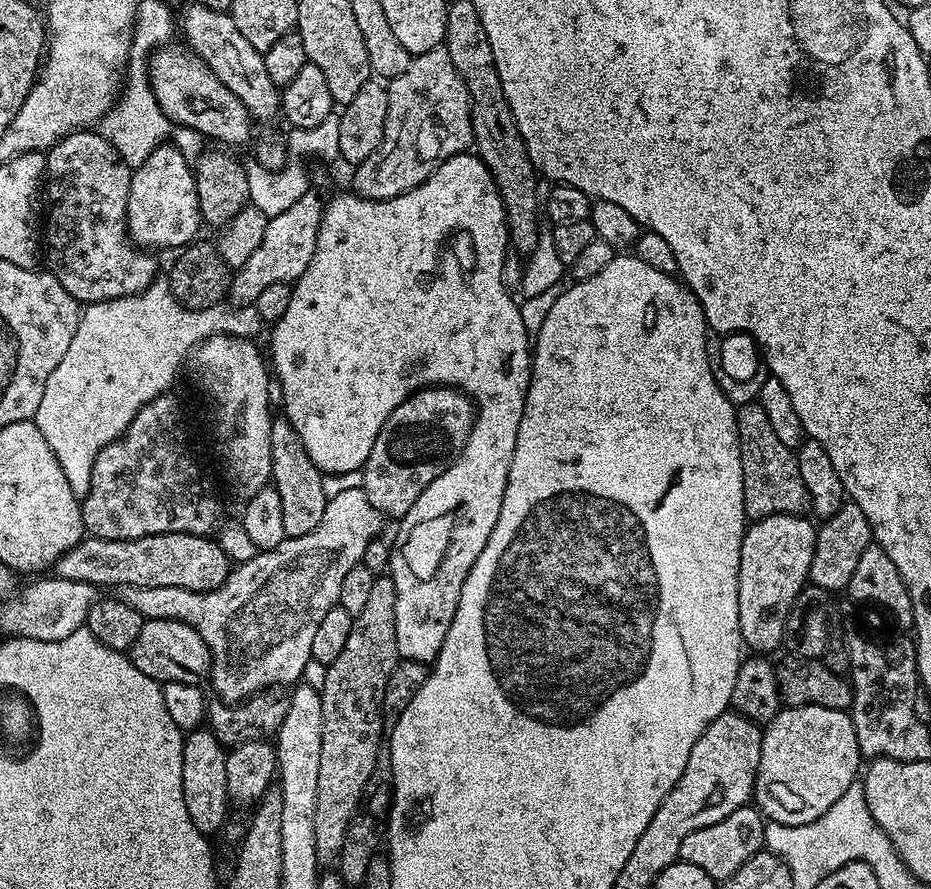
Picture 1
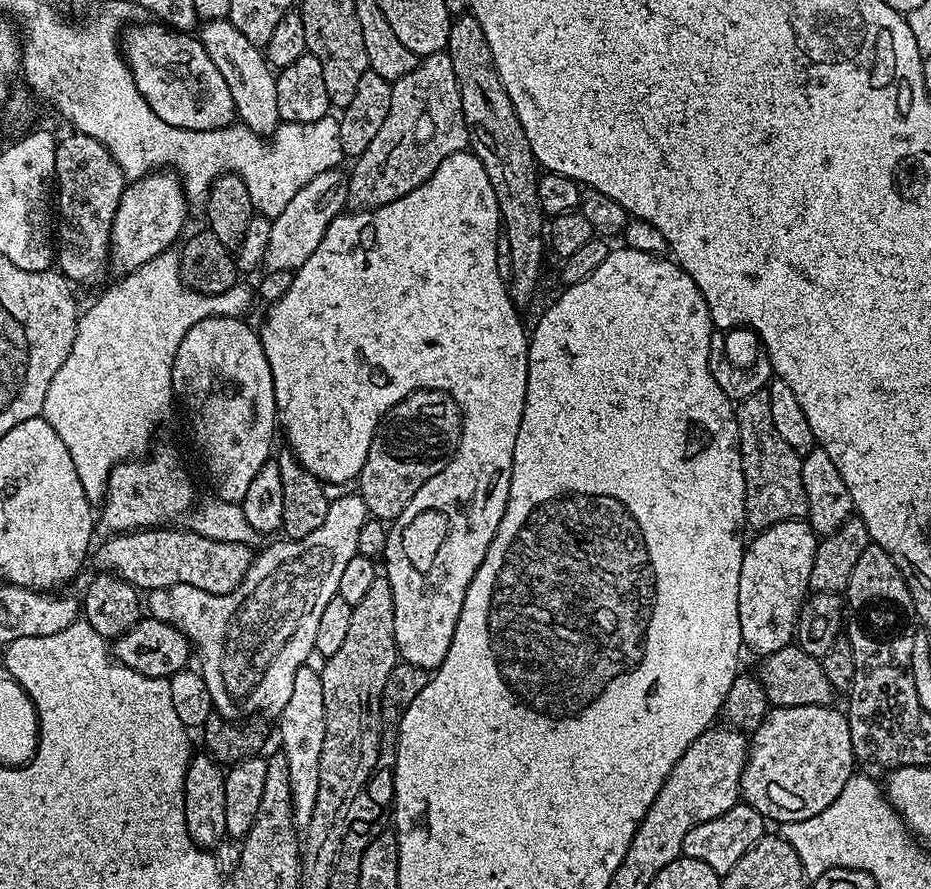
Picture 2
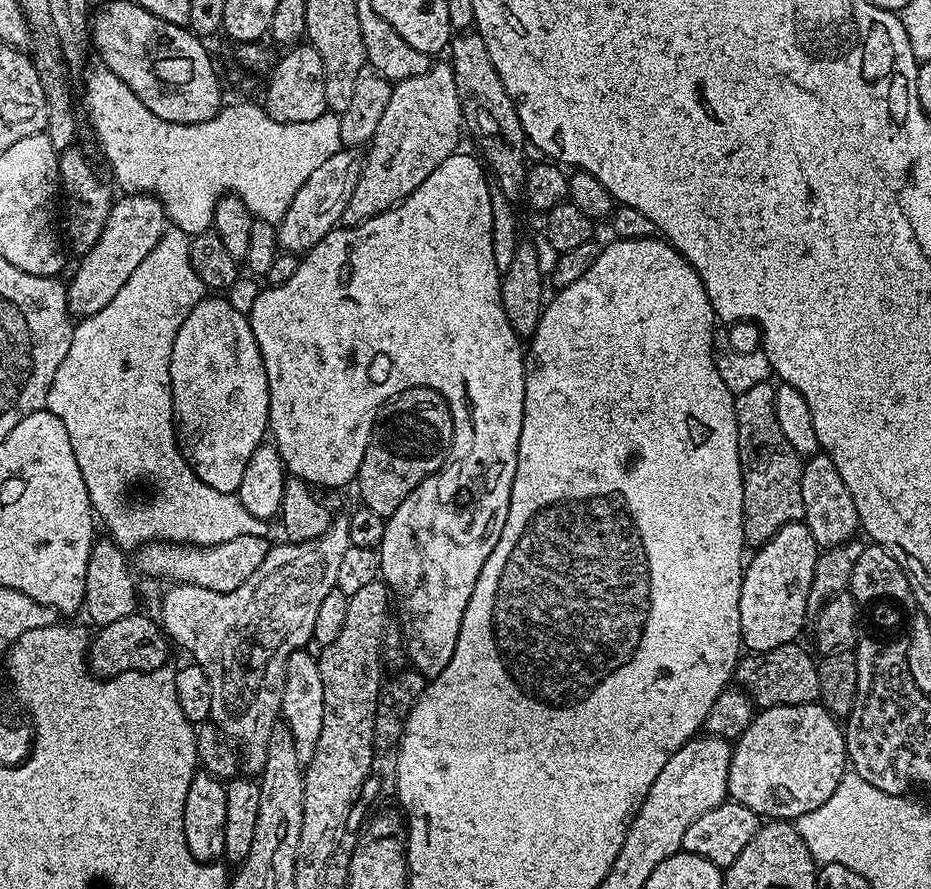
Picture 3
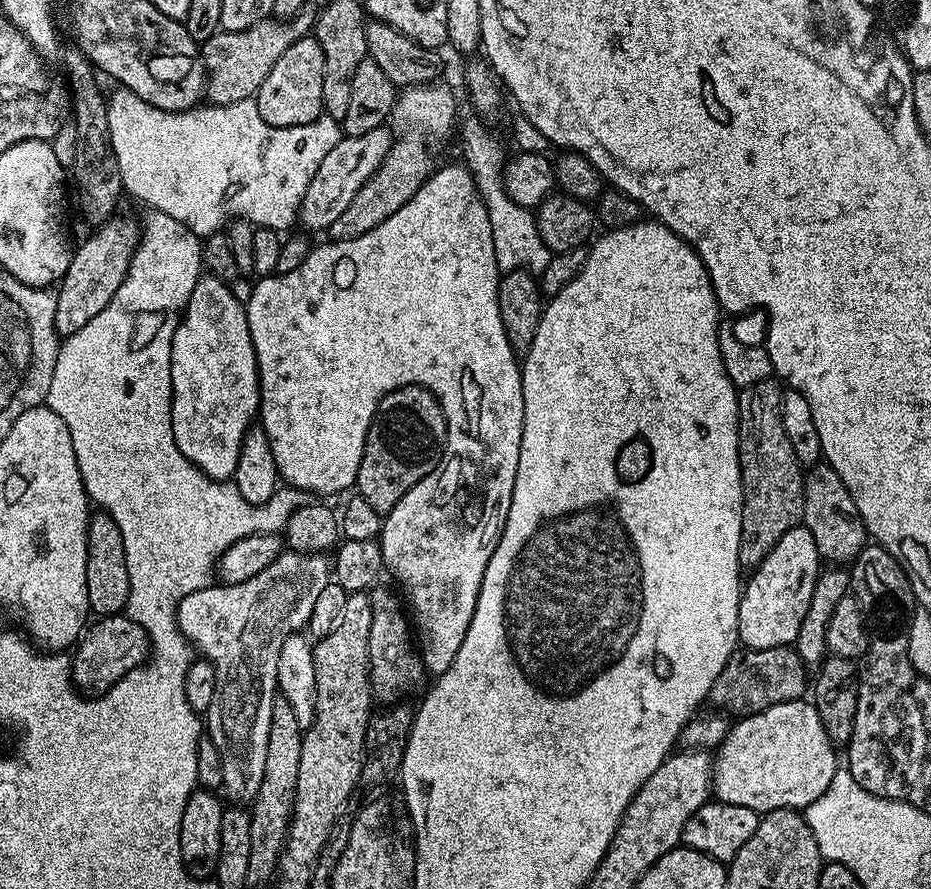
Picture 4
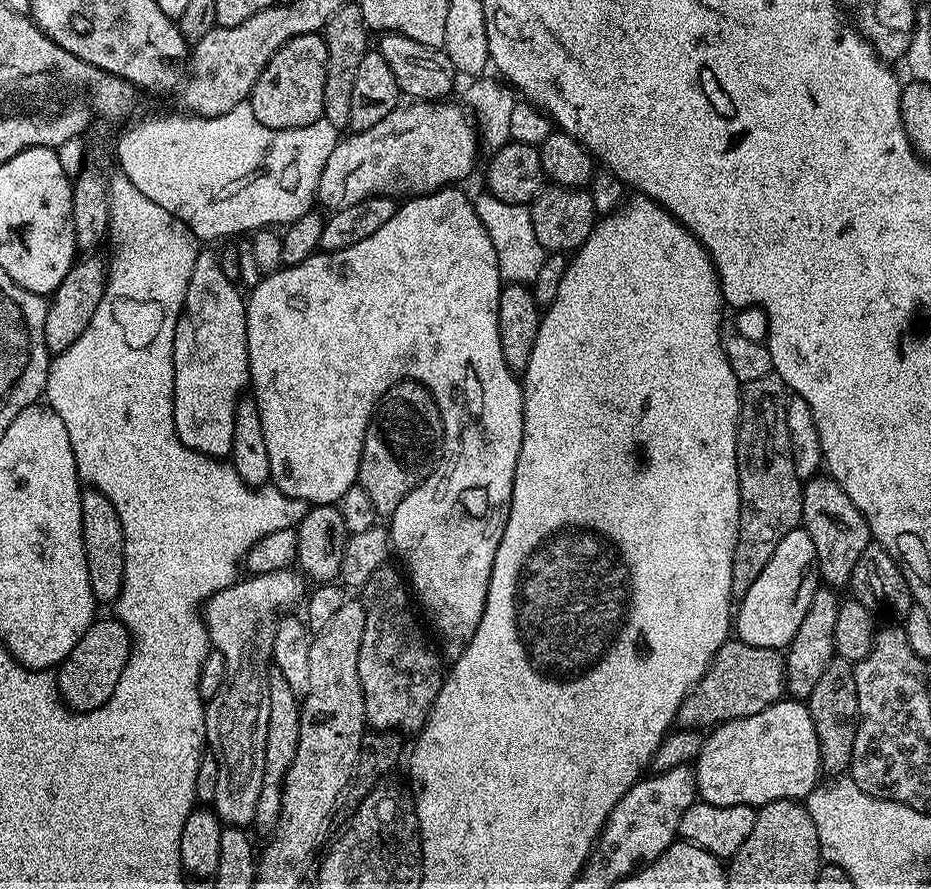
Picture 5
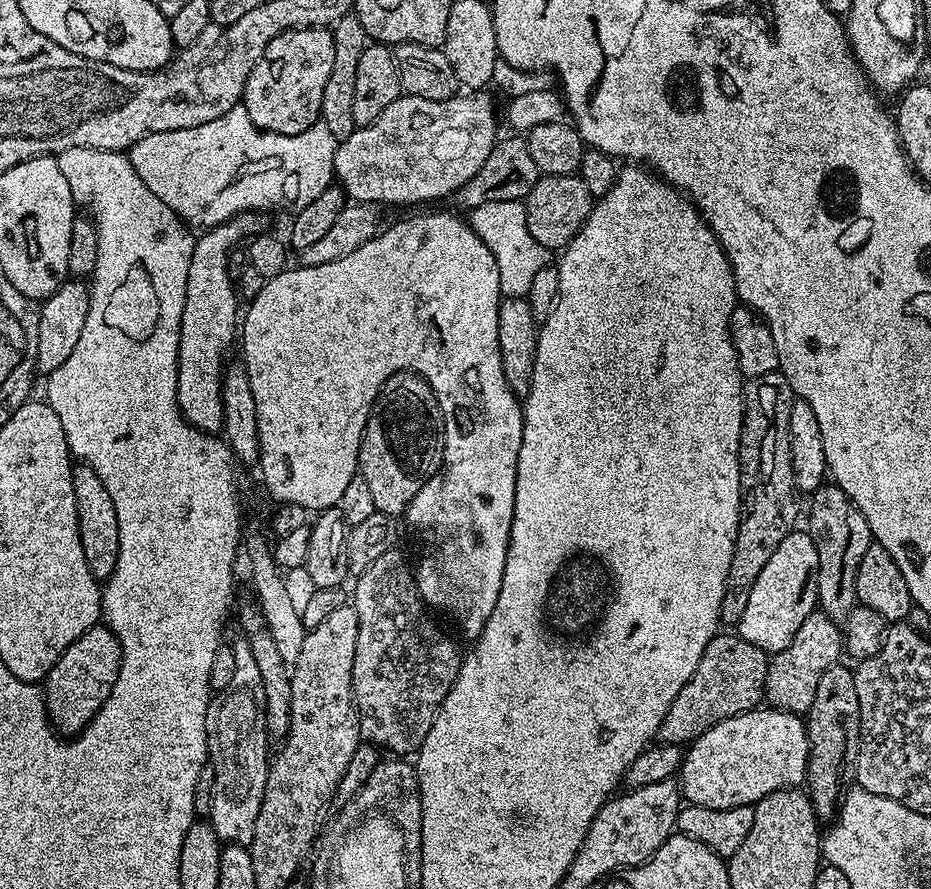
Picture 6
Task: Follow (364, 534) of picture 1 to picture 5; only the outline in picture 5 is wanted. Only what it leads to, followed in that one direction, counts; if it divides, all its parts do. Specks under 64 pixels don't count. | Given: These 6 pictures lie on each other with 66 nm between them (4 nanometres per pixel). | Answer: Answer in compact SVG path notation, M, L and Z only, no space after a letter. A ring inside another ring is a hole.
M292 568L263 572L260 576L249 575L247 579L237 579L236 583L226 590L214 594L202 609L202 619L208 628L208 643L222 654L226 662L226 678L222 690L218 690L218 694L214 694L214 698L207 701L204 709L206 748L216 757L218 766L214 811L225 825L234 828L244 828L255 821L258 794L262 794L262 774L266 762L266 722L270 722L268 673L278 617L281 615L279 612L290 607L300 595L301 599L306 592L305 577Z

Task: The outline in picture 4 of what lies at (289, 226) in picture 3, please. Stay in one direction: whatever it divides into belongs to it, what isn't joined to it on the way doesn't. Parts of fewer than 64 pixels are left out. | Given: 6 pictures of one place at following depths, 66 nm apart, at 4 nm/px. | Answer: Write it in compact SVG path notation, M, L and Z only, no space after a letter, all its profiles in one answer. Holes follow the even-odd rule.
M384 126L370 130L370 134L341 138L338 146L334 146L334 150L330 150L330 154L322 158L322 166L318 166L314 178L310 178L310 186L306 186L306 194L302 194L299 223L304 223L309 228L309 233L323 233L328 229L340 217L342 210L346 210L346 206L354 202L354 194L358 194L364 183L376 173L392 148L393 139L393 133Z

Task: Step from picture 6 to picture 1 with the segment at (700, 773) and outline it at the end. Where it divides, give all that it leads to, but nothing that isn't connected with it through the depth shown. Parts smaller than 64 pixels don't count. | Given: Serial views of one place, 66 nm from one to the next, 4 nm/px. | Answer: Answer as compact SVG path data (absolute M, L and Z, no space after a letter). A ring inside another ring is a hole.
M798 706L790 708L781 707L780 712L773 718L769 724L763 725L764 737L762 738L762 758L758 762L758 774L756 775L756 791L754 793L755 807L759 808L760 815L767 818L773 824L785 824L786 826L802 826L814 822L814 818L822 818L822 814L826 814L826 810L830 810L830 806L834 806L834 802L838 802L838 798L842 798L842 794L846 794L846 790L851 784L857 783L858 777L862 772L862 757L858 750L858 734L854 734L854 722L851 715L843 708L827 708L826 706Z

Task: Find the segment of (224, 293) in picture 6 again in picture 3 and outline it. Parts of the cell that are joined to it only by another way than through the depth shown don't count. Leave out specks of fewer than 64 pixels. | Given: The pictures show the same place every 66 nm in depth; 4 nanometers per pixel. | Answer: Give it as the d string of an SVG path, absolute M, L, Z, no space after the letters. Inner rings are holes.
M212 294L198 301L172 343L176 356L170 356L168 373L170 380L176 380L176 396L172 399L174 420L184 420L184 412L260 412L265 417L268 415L270 390L266 382L266 366L252 333L251 319L220 296L223 295Z

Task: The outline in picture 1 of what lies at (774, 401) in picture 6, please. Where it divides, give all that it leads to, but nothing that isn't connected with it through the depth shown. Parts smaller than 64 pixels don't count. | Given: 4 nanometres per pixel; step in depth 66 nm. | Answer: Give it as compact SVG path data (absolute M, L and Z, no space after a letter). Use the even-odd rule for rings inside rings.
M758 402L741 404L736 410L736 429L740 439L742 482L744 483L744 514L755 522L767 516L804 516L810 505L806 482L798 470L796 452L782 446L782 441L770 430L766 410Z

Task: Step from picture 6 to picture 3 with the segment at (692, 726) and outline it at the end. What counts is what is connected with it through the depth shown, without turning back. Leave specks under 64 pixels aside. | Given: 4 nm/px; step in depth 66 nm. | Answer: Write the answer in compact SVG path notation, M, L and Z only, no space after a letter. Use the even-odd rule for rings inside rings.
M793 642L774 650L741 655L734 673L735 683L743 688L753 705L760 710L791 704L815 704L820 698L818 670L813 653L805 648L800 642Z

